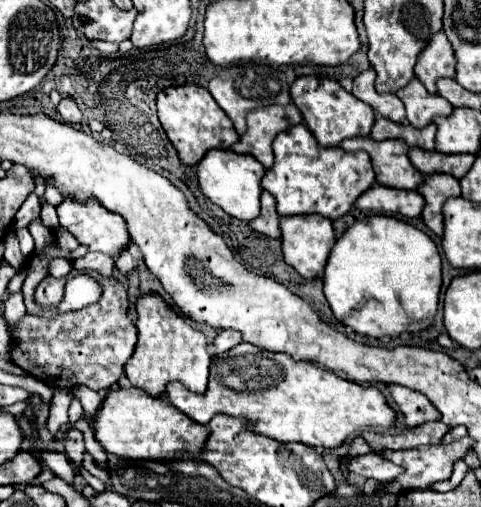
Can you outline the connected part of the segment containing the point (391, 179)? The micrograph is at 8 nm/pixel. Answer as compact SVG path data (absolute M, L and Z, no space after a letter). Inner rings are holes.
M347 138L339 146L347 152L365 150L371 156L371 164L375 170L375 180L379 184L391 188L415 190L421 184L423 174L409 162L407 146L403 140L383 140L377 142L373 138ZM409 184L409 186L399 186Z

